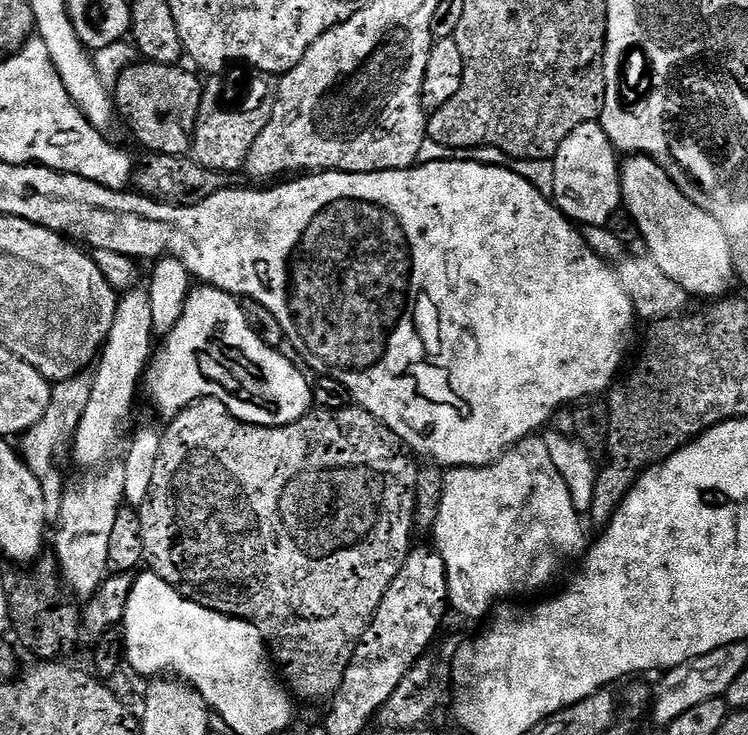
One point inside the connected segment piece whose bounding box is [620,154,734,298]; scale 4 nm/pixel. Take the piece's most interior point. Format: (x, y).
(690, 245)

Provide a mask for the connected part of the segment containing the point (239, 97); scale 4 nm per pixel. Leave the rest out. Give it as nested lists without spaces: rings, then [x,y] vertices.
[[[253,71],[252,76],[216,74],[203,85],[196,129],[192,131],[191,159],[215,172],[238,173],[266,122],[272,117],[274,80],[269,73]]]

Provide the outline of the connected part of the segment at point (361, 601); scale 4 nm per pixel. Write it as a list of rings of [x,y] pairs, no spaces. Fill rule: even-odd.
[[[206,396],[183,408],[179,414],[171,417],[167,424],[168,429],[163,429],[160,437],[154,479],[150,482],[147,498],[138,508],[142,522],[144,564],[155,576],[165,580],[170,587],[179,590],[195,604],[221,612],[223,616],[249,620],[264,635],[264,643],[271,649],[271,659],[278,665],[279,675],[290,689],[291,695],[297,701],[327,701],[338,690],[338,686],[342,686],[346,666],[362,634],[366,634],[390,582],[394,582],[398,570],[402,570],[413,547],[417,461],[411,455],[403,456],[403,452],[406,452],[404,441],[399,440],[381,420],[374,418],[366,409],[359,406],[336,410],[316,408],[309,410],[302,419],[293,424],[281,428],[263,428],[257,424],[244,424],[238,418],[234,418],[234,414],[230,414],[230,410],[226,410],[222,402],[218,402],[213,396]]]

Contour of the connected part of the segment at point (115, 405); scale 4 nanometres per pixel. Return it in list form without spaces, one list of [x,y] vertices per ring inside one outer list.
[[[125,291],[117,299],[114,326],[110,326],[110,334],[99,353],[95,365],[96,376],[91,377],[90,402],[86,402],[86,410],[70,445],[70,456],[76,459],[78,467],[85,468],[88,473],[77,484],[69,483],[65,487],[60,518],[54,524],[54,559],[58,571],[67,587],[72,587],[81,598],[93,596],[109,575],[110,534],[114,531],[114,518],[118,518],[118,510],[125,503],[126,482],[123,463],[116,462],[109,468],[104,467],[116,452],[120,431],[132,412],[136,391],[141,391],[146,369],[154,356],[150,298],[147,291],[136,291]]]

